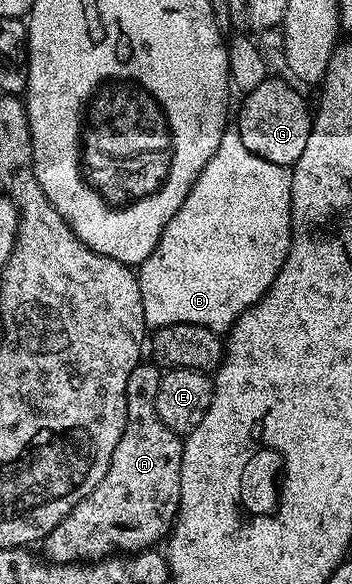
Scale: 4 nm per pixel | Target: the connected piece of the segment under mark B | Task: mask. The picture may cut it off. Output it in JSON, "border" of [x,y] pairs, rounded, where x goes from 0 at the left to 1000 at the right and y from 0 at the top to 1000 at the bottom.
{"border":[[[670,219],[642,221],[622,253],[611,253],[611,267],[588,274],[509,363],[497,363],[469,387],[452,418],[386,464],[415,560],[543,555],[619,568],[659,565],[688,538],[770,493],[821,437],[830,307],[824,286],[770,281],[770,274],[724,267],[724,260],[690,247],[690,233],[679,233]]]}

